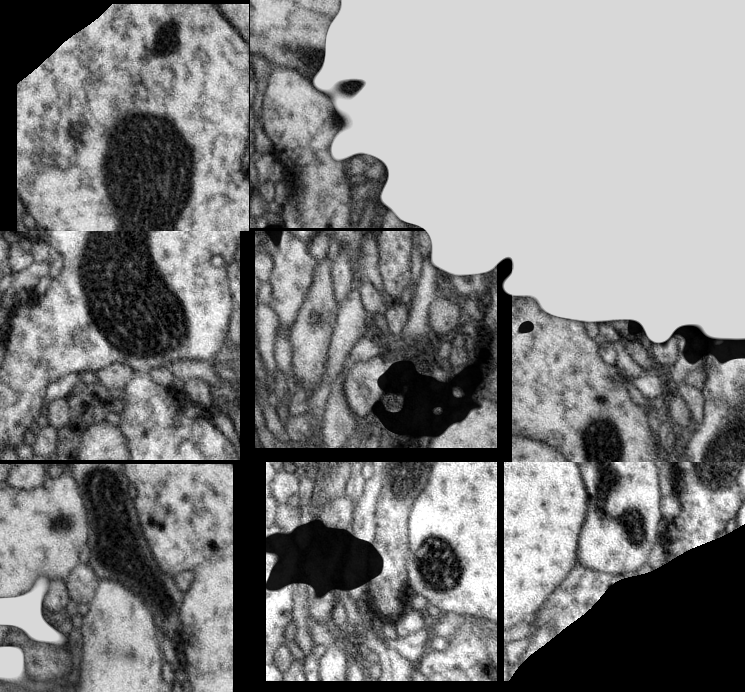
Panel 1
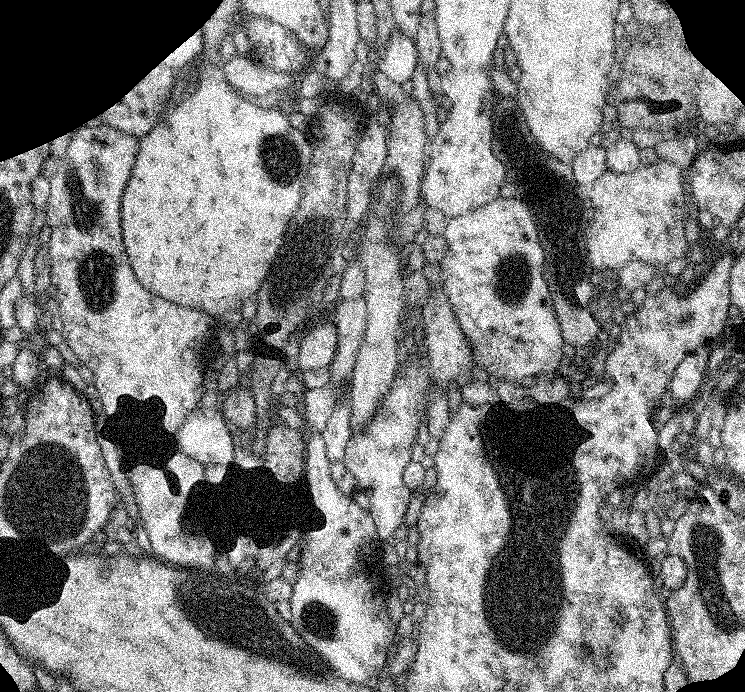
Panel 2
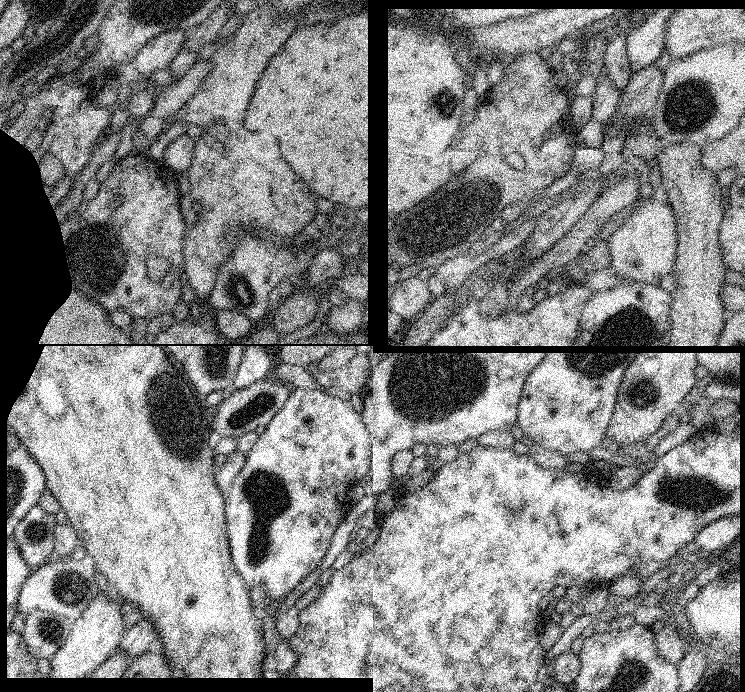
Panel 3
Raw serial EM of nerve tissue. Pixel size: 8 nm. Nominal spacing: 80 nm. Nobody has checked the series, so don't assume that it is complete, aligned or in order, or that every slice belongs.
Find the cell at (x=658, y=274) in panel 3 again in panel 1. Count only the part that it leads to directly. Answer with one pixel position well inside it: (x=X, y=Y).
(x=219, y=615)

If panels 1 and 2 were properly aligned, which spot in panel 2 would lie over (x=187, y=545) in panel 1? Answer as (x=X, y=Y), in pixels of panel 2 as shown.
(x=496, y=217)

